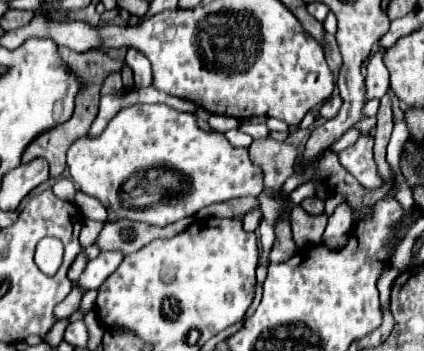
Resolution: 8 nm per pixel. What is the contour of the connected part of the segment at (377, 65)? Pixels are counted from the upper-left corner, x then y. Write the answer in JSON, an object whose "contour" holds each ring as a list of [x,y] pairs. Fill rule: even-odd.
{"contour":[[[378,49],[378,53],[372,55],[370,61],[368,61],[368,73],[366,73],[366,79],[364,79],[368,99],[380,99],[390,87],[388,69],[384,67],[382,55],[384,55],[384,49]]]}

